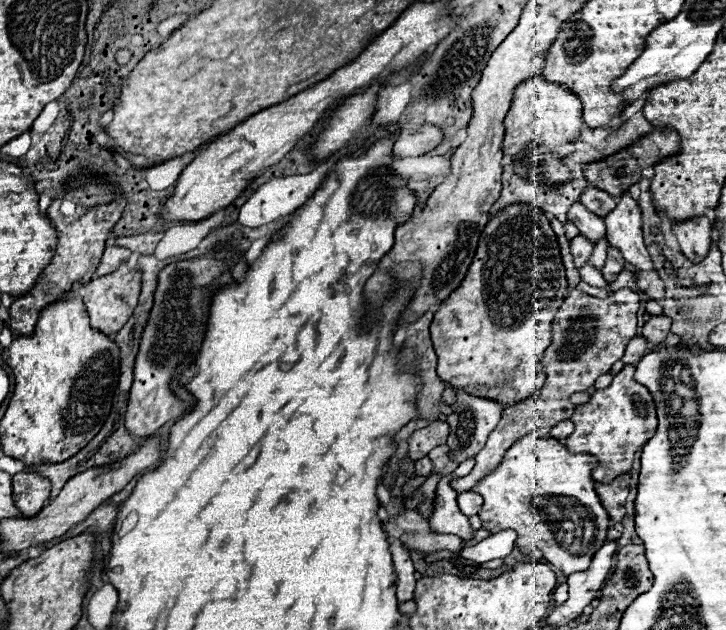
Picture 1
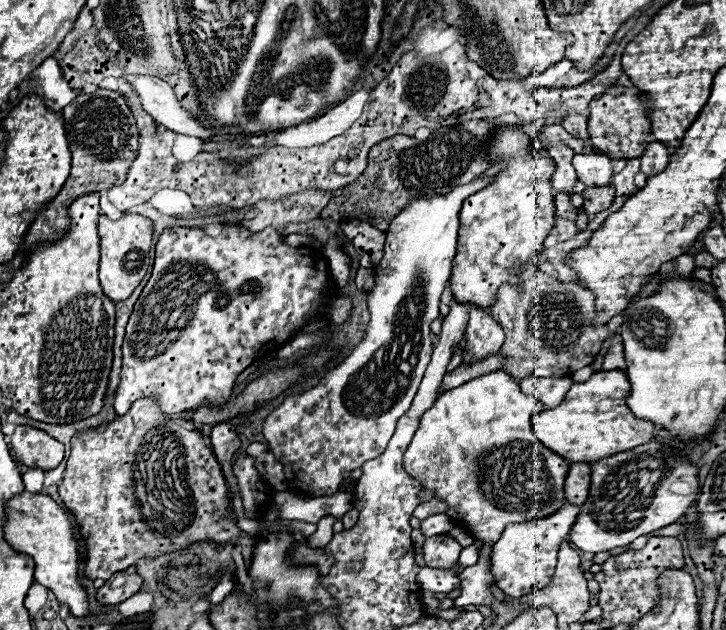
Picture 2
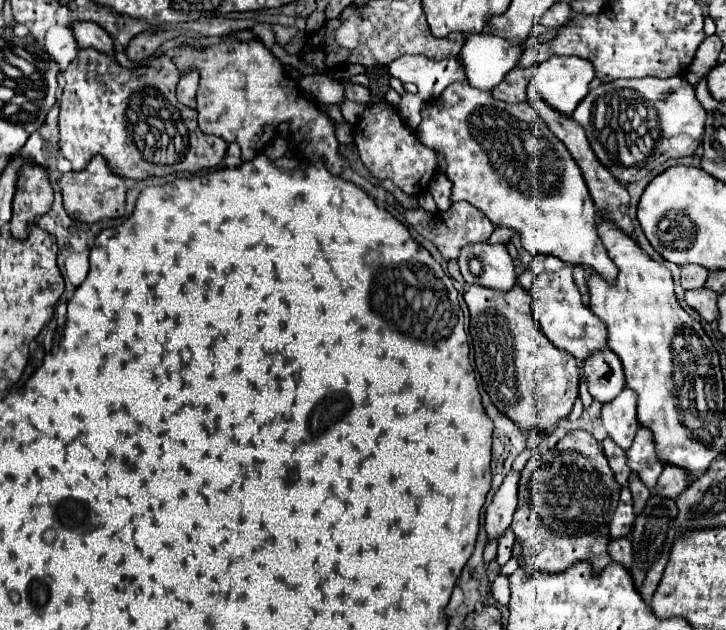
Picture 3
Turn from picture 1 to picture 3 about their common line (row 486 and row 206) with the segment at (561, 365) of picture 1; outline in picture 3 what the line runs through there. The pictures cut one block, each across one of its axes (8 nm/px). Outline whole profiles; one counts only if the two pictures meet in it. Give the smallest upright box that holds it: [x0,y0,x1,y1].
[404,202,494,262]

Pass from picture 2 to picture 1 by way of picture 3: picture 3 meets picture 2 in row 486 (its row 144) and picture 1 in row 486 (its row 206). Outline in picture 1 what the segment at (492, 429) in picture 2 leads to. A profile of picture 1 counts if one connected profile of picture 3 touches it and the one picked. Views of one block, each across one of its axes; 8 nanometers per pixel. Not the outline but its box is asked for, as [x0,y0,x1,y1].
[472,434,610,576]

